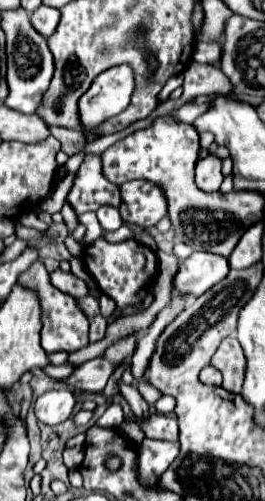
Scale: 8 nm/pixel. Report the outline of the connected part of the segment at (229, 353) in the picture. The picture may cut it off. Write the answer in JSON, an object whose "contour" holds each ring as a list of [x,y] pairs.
{"contour":[[[226,337],[212,357],[212,365],[224,375],[222,387],[230,393],[240,393],[244,381],[244,353],[236,337]]]}

